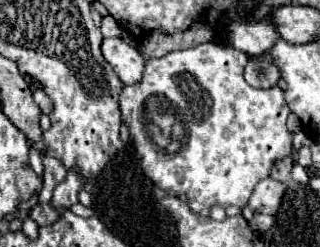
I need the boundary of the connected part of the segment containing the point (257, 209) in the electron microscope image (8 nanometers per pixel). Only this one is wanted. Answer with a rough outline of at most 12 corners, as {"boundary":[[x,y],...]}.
{"boundary":[[260,181],[248,201],[254,213],[276,215],[284,185]]}

